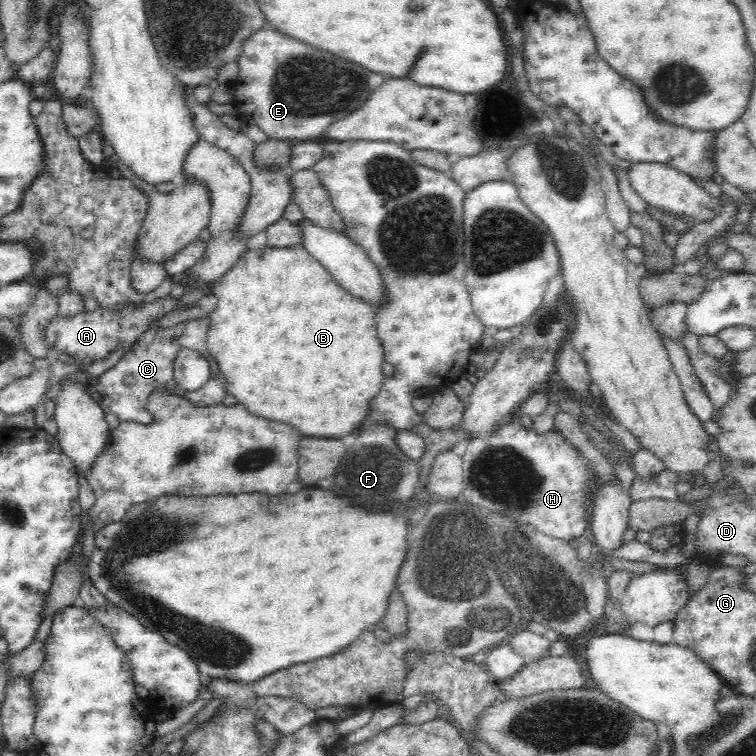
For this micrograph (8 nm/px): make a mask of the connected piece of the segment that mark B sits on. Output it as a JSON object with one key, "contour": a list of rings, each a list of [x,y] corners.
{"contour":[[[290,246],[290,248],[264,247],[248,250],[242,258],[226,274],[212,282],[211,293],[216,297],[217,304],[210,314],[210,326],[206,342],[208,351],[214,356],[224,380],[230,400],[240,402],[248,408],[254,416],[262,416],[268,420],[280,420],[296,426],[304,436],[316,438],[344,438],[346,434],[357,432],[360,426],[370,416],[370,400],[380,392],[384,378],[382,364],[384,364],[384,347],[376,332],[376,311],[363,300],[352,298],[352,295],[340,287],[336,279],[316,260],[303,246]]]}

